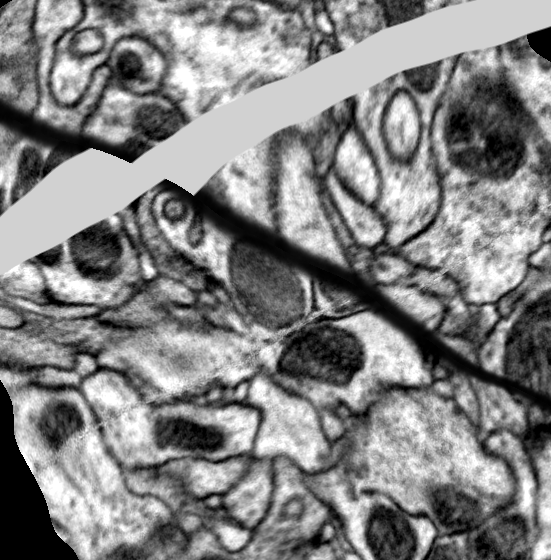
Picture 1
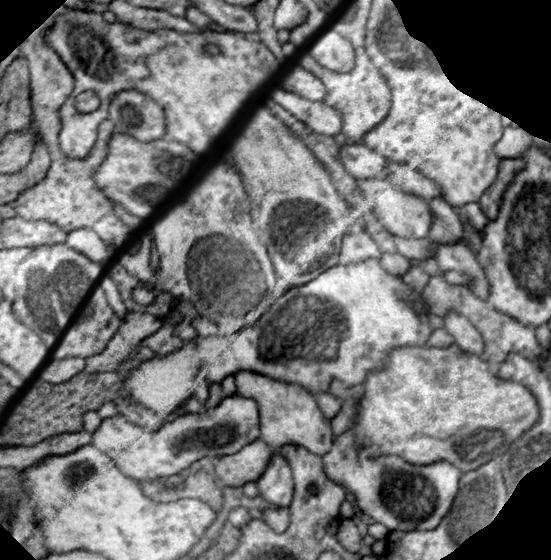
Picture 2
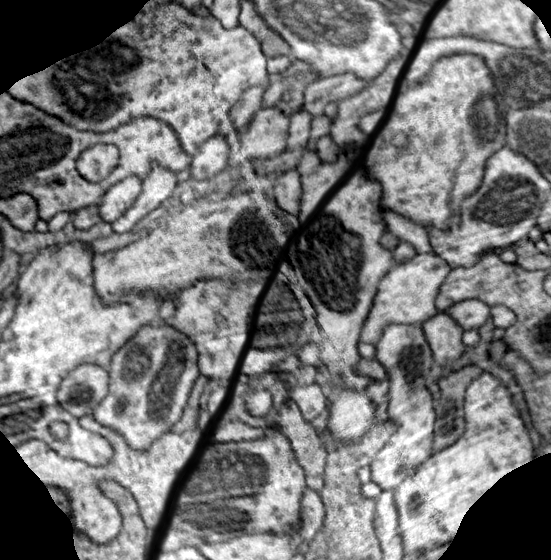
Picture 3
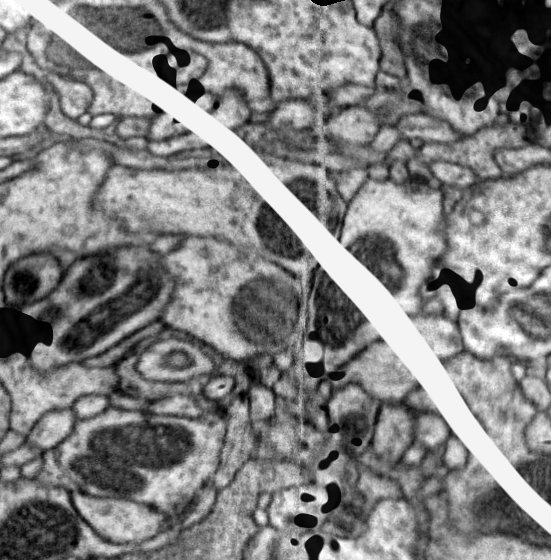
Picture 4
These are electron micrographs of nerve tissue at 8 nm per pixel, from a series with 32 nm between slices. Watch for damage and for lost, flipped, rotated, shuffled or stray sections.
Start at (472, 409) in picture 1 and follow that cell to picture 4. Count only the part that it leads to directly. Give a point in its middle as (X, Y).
(459, 177)

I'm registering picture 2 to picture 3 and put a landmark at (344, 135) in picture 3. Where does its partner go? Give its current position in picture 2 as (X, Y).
(433, 295)

